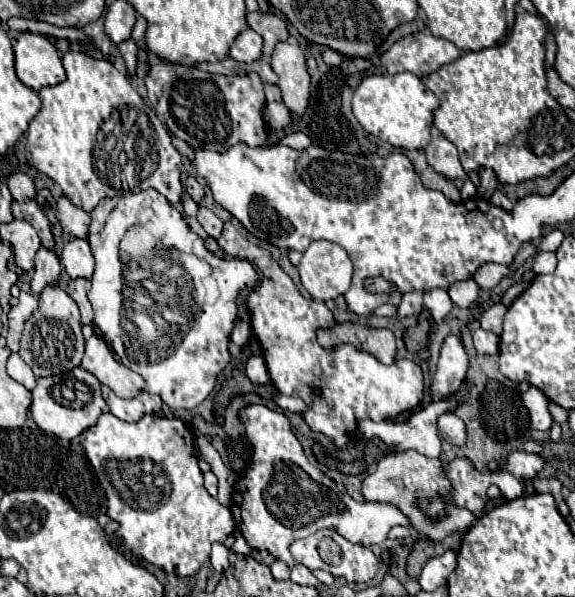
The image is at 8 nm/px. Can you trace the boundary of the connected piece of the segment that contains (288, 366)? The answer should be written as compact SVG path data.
M225 222L217 244L229 258L249 260L257 268L259 282L247 296L251 328L261 342L263 358L275 388L281 394L299 396L311 406L303 412L311 430L329 436L337 448L345 448L357 420L387 420L421 402L425 388L423 372L415 362L395 360L391 366L381 366L371 354L359 352L349 344L331 352L323 350L317 344L317 330L335 326L333 314L325 302L303 298L271 254L245 240L231 222Z

